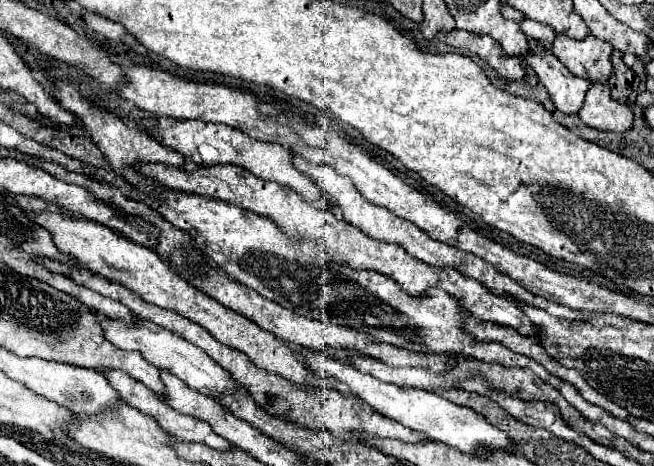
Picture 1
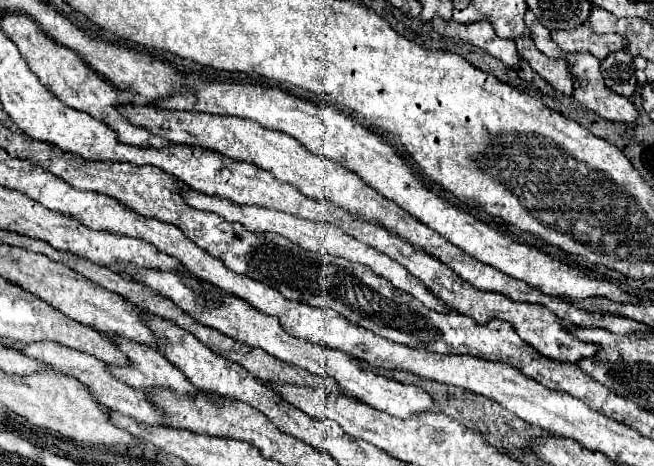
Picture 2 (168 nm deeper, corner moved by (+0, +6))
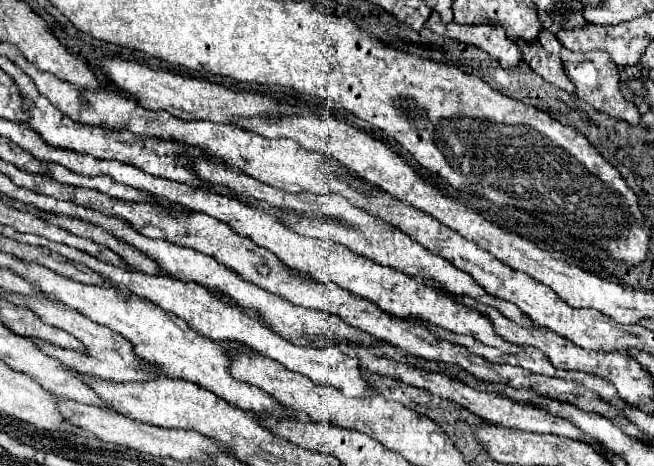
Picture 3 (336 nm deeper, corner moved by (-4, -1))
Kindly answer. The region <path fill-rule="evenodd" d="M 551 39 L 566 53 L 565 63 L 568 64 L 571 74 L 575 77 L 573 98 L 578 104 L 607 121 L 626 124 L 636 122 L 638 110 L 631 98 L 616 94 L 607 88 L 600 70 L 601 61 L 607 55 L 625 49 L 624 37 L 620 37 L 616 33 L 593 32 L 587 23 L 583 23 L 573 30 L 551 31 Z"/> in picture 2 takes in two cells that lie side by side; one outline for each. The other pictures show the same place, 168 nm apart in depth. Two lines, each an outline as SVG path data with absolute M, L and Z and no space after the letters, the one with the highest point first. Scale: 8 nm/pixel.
M587 23L573 30L551 31L553 39L565 53L589 52L599 61L607 55L625 49L624 37L616 33L593 32Z
M589 52L566 53L565 63L568 64L571 74L574 75L573 98L582 107L594 112L597 117L607 121L632 124L636 122L638 110L635 108L630 97L616 94L607 88L601 73L601 61Z

